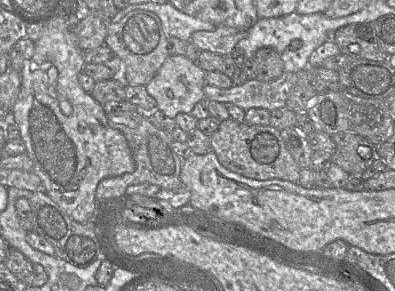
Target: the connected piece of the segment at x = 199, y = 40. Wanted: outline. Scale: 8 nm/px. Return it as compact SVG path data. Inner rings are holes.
M217 26L213 31L194 32L190 41L199 50L207 50L224 56L236 47L237 43L246 36L246 32L227 26Z

